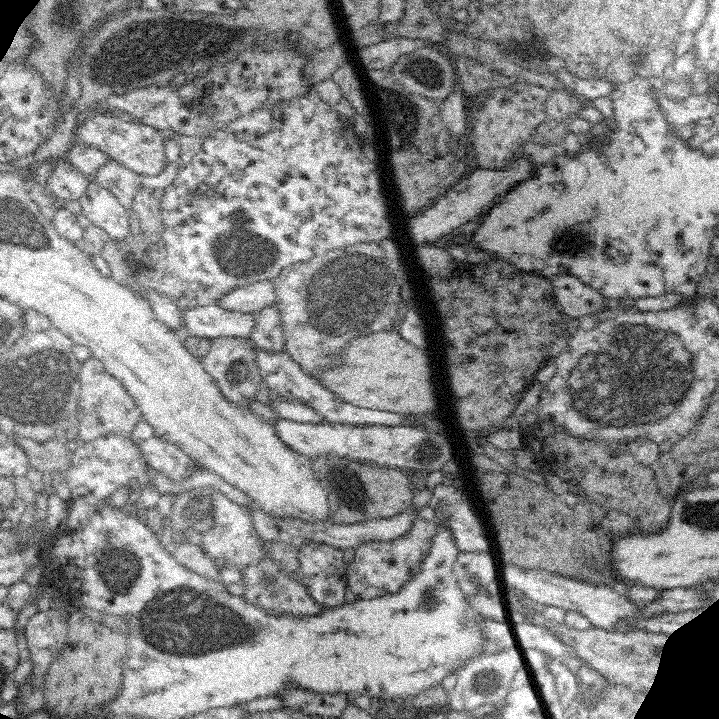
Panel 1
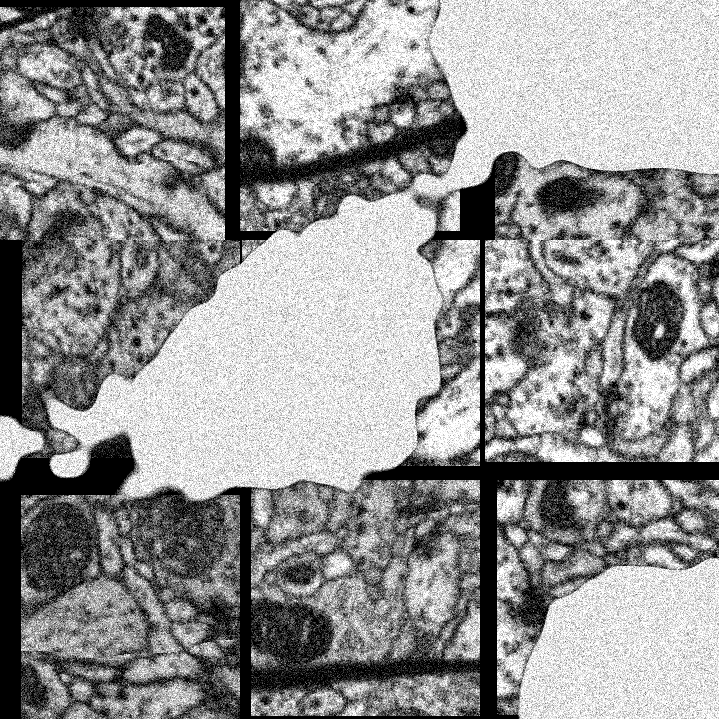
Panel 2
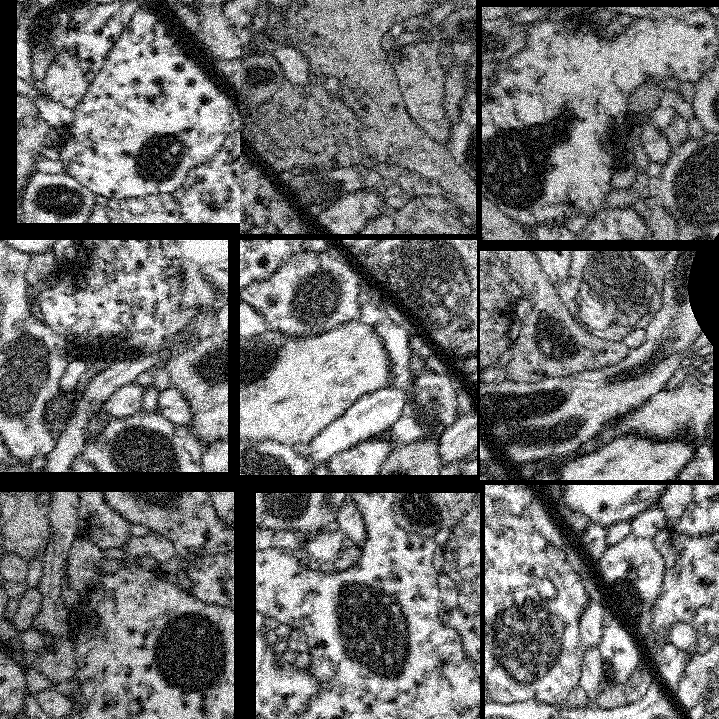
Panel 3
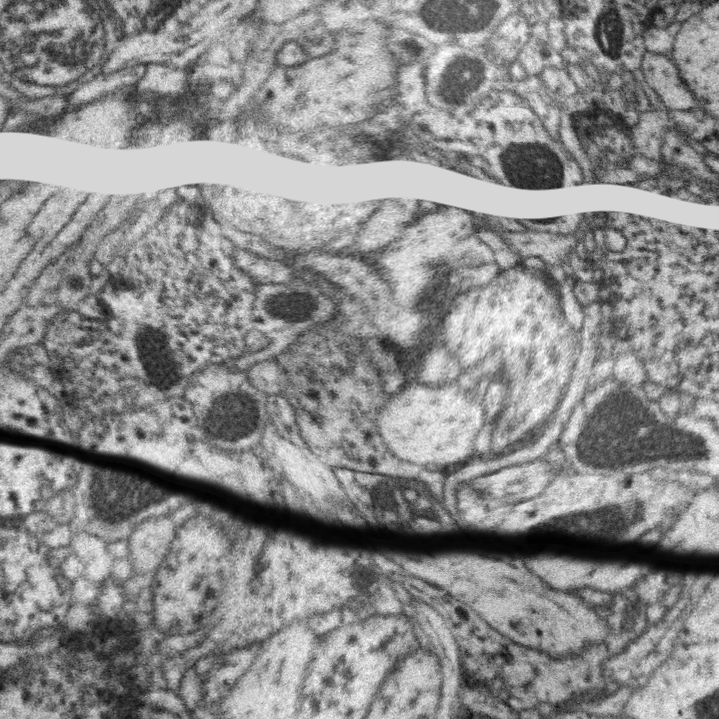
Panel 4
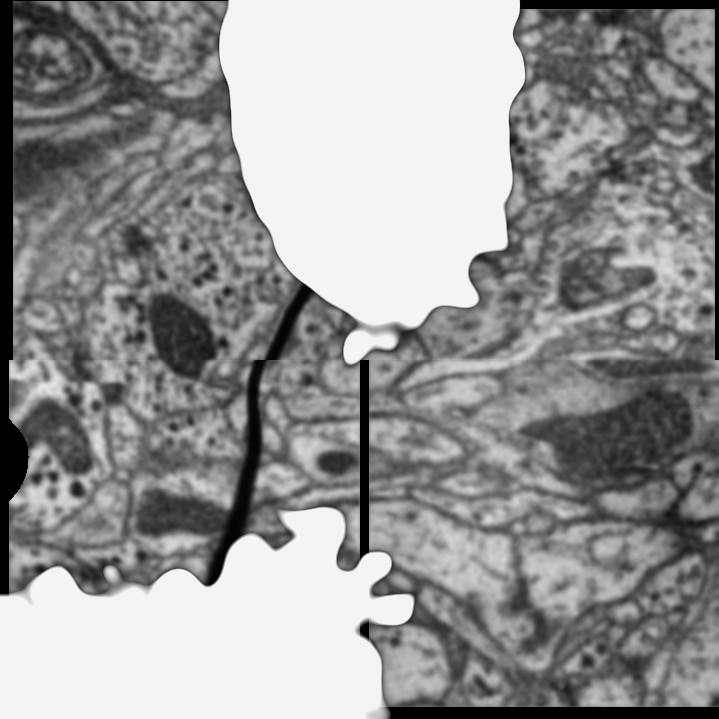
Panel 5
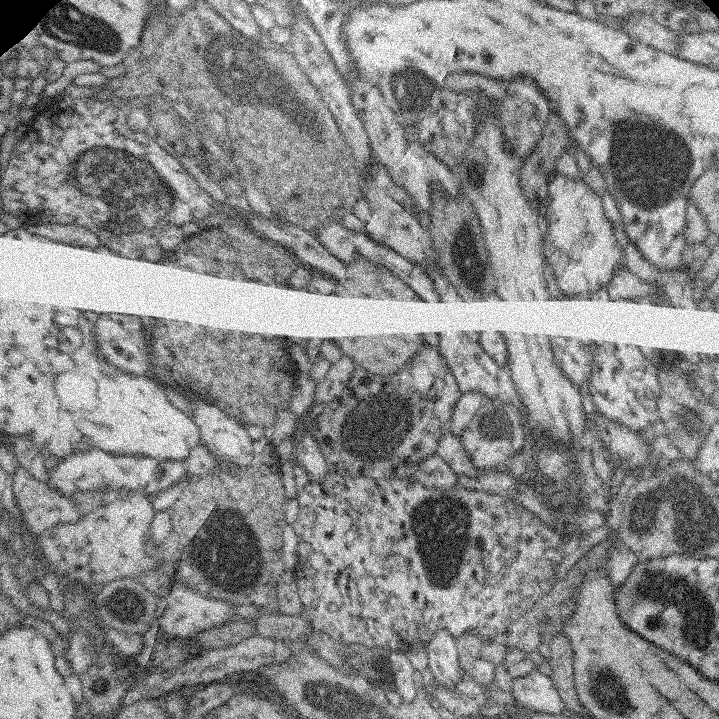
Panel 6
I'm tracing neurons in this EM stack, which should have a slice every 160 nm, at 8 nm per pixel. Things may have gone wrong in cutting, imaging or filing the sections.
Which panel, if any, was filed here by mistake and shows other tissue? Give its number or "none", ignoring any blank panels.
none

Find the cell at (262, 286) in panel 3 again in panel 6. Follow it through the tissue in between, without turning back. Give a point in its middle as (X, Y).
(385, 425)

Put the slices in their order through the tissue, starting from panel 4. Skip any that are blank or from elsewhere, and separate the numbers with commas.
4, 5, 6, 1, 2, 3

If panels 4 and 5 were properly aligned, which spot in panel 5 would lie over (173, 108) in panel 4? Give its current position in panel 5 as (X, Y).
(208, 140)

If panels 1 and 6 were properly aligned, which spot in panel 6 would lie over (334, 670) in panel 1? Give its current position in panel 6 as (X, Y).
(561, 39)

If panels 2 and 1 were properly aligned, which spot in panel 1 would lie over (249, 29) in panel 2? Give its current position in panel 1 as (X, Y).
(627, 117)

